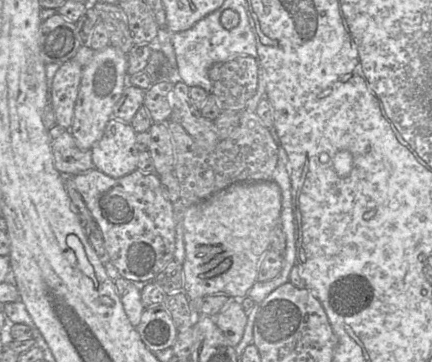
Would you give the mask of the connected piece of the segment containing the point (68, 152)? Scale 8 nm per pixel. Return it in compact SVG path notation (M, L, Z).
M55 124L49 130L56 169L64 176L84 174L94 169L91 149L80 149L71 133Z

